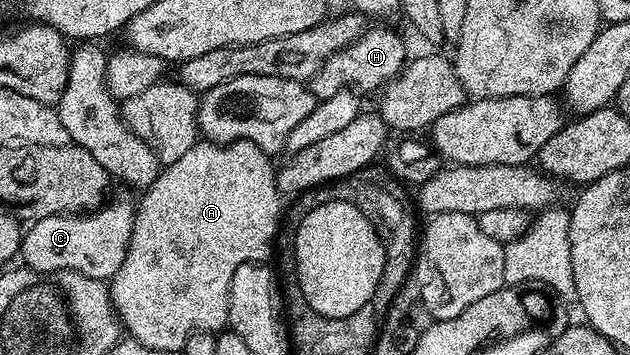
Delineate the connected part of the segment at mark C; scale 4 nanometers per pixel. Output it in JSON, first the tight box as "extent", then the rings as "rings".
{"extent":[20,194,136,280],"rings":[[[118,194],[109,199],[105,204],[98,207],[96,210],[92,210],[83,213],[81,216],[77,214],[57,214],[56,216],[46,216],[44,218],[35,218],[25,227],[22,235],[22,248],[20,251],[20,258],[23,262],[25,269],[35,270],[37,274],[55,274],[61,270],[71,270],[72,272],[80,272],[84,276],[89,278],[100,278],[103,280],[109,280],[113,278],[114,273],[120,268],[120,264],[124,264],[124,256],[128,252],[128,244],[130,243],[130,237],[132,236],[132,228],[134,227],[134,212],[136,209],[135,199],[130,199],[126,194]]]}

